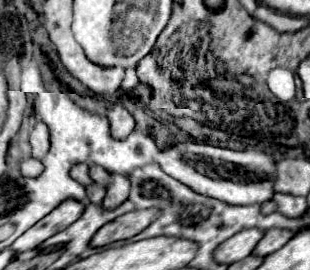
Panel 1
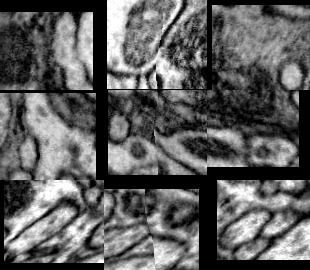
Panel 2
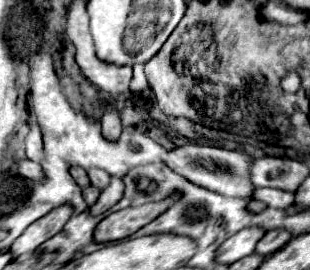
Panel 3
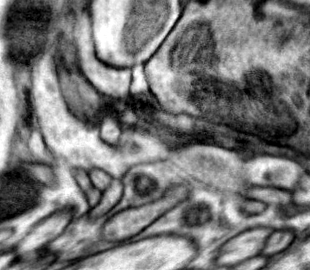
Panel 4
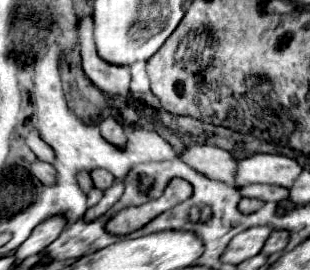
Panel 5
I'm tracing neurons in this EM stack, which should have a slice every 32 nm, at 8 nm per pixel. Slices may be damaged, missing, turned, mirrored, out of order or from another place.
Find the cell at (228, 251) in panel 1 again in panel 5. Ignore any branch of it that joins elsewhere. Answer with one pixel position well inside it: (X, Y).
(249, 245)

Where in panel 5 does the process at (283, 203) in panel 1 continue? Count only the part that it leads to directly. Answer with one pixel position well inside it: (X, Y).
(265, 193)

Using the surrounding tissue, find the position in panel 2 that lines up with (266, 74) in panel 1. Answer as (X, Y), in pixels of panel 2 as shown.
(277, 67)

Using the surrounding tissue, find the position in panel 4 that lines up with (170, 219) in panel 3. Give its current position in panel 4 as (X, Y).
(169, 221)

